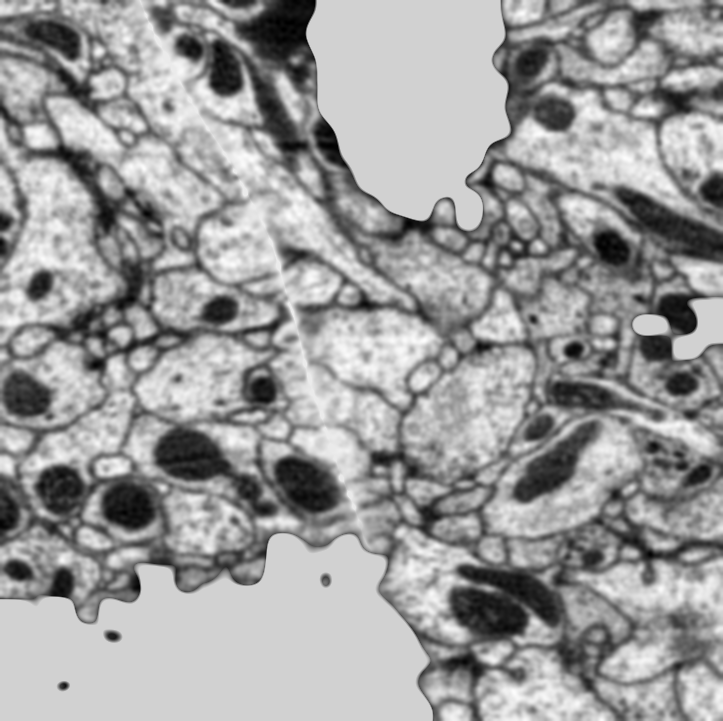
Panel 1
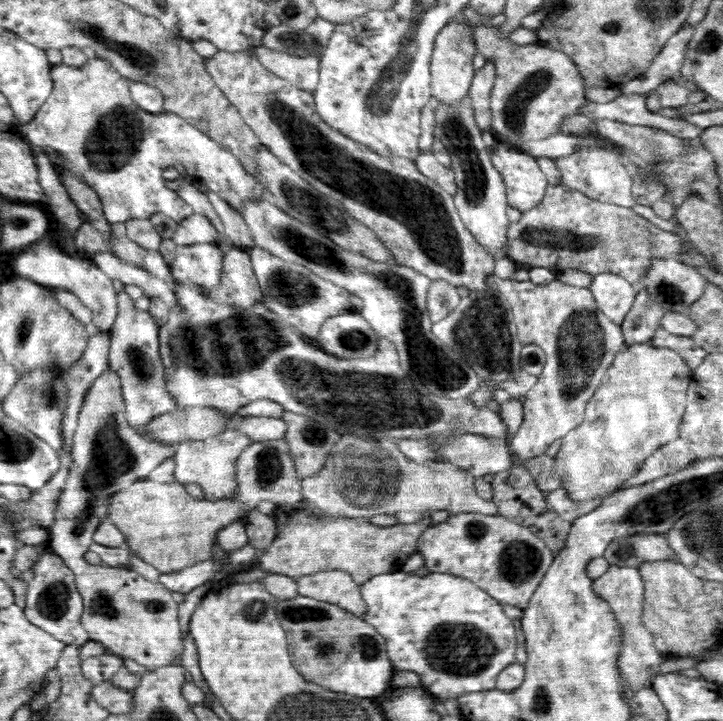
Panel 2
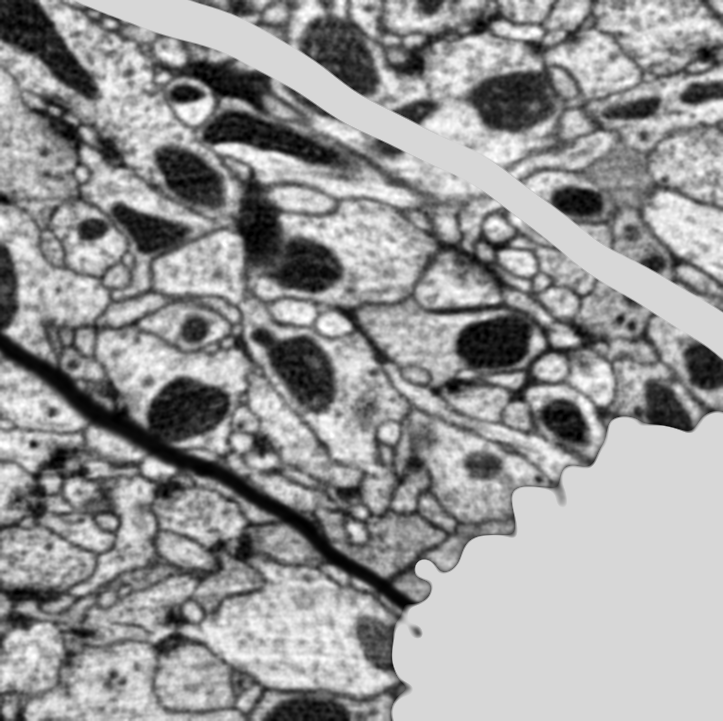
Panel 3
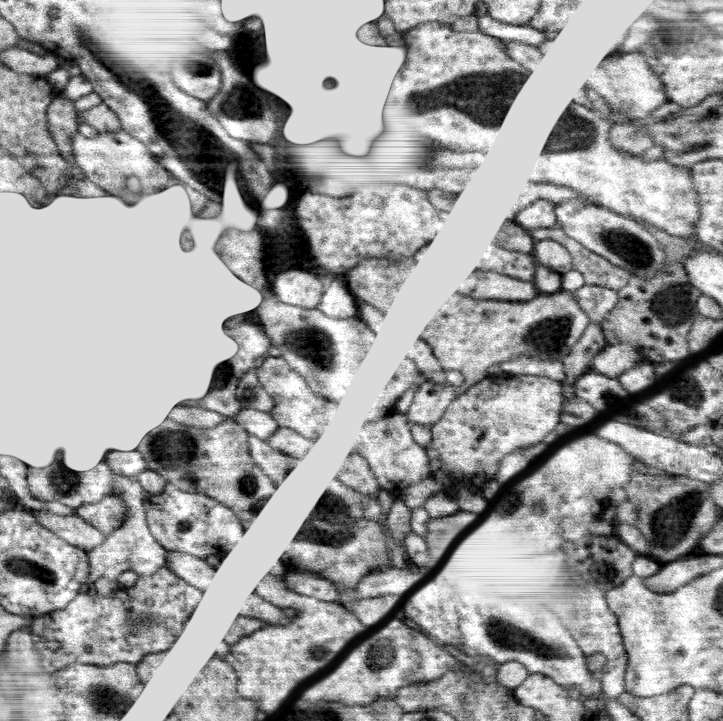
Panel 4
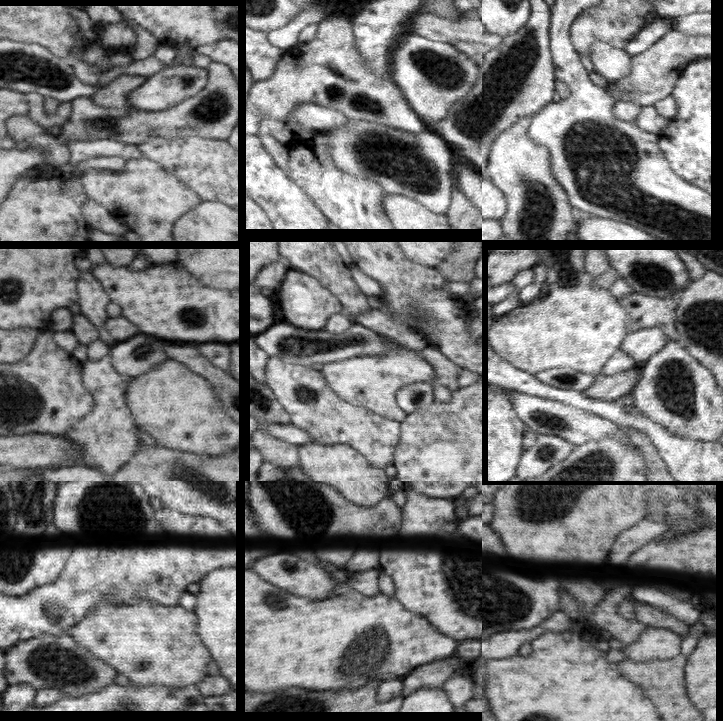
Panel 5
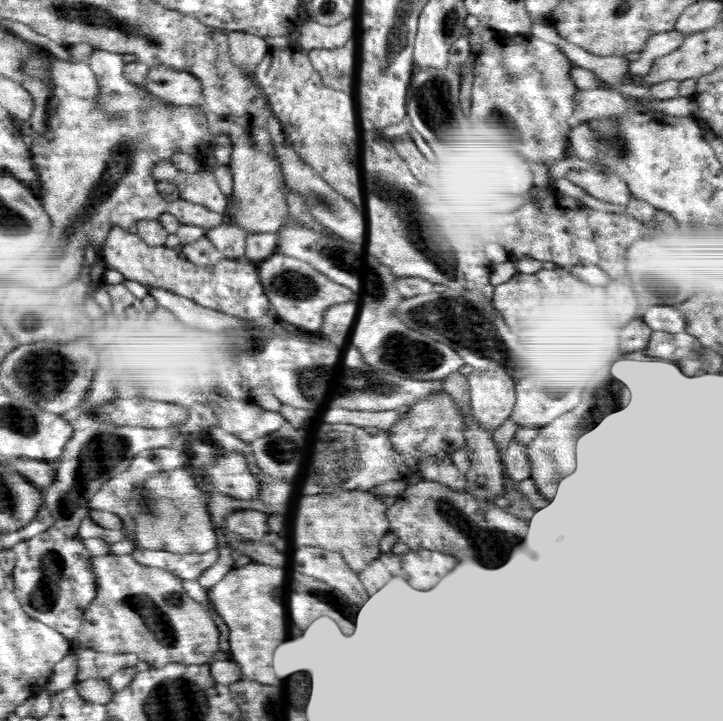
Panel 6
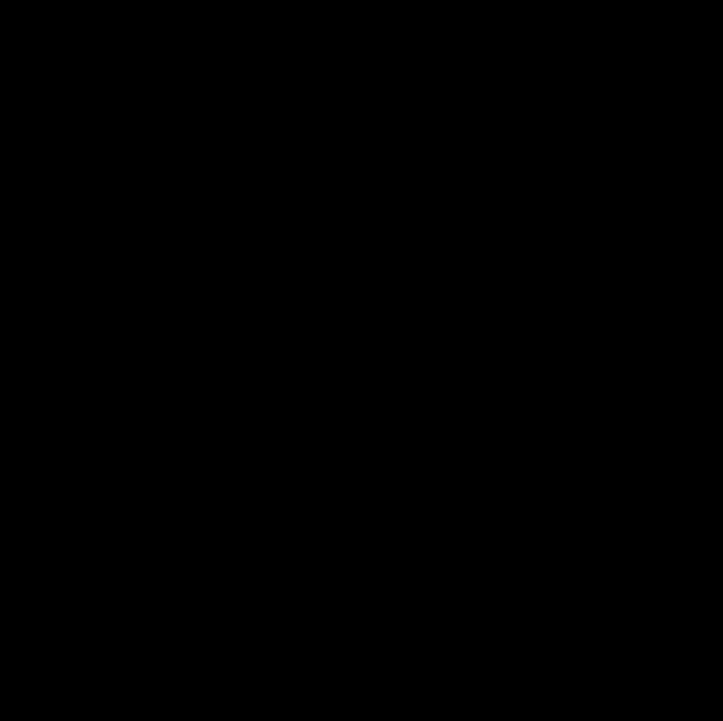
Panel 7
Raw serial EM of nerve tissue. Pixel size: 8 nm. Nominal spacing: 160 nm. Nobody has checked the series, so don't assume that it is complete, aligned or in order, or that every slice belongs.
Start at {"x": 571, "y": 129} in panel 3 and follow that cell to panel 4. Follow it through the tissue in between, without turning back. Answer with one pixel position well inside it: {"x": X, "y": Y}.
{"x": 632, "y": 139}

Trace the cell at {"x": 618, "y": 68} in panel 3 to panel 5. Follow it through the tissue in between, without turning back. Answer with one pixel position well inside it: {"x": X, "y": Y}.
{"x": 609, "y": 61}

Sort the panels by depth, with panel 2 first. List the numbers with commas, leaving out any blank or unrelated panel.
2, 6, 5, 1, 4, 3

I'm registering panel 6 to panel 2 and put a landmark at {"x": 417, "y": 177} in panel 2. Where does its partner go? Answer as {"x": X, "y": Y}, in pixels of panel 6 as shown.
{"x": 401, "y": 167}

